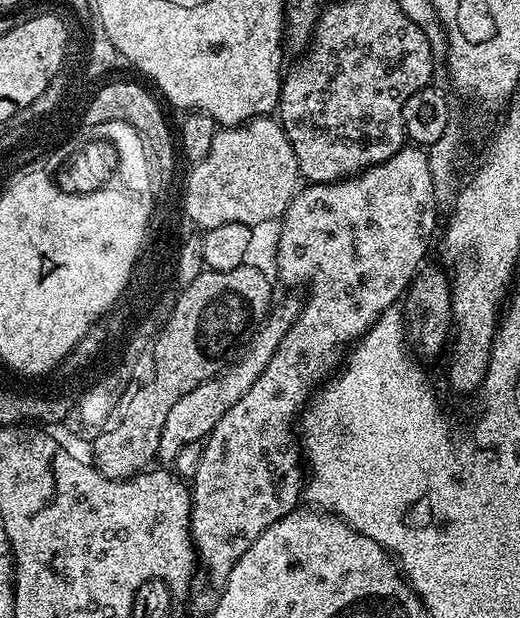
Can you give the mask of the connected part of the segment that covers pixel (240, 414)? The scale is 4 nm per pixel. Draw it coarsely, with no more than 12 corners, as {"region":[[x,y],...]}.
{"region":[[428,154],[305,184],[276,269],[308,285],[190,479],[215,587],[301,504],[312,381],[405,296]]}

